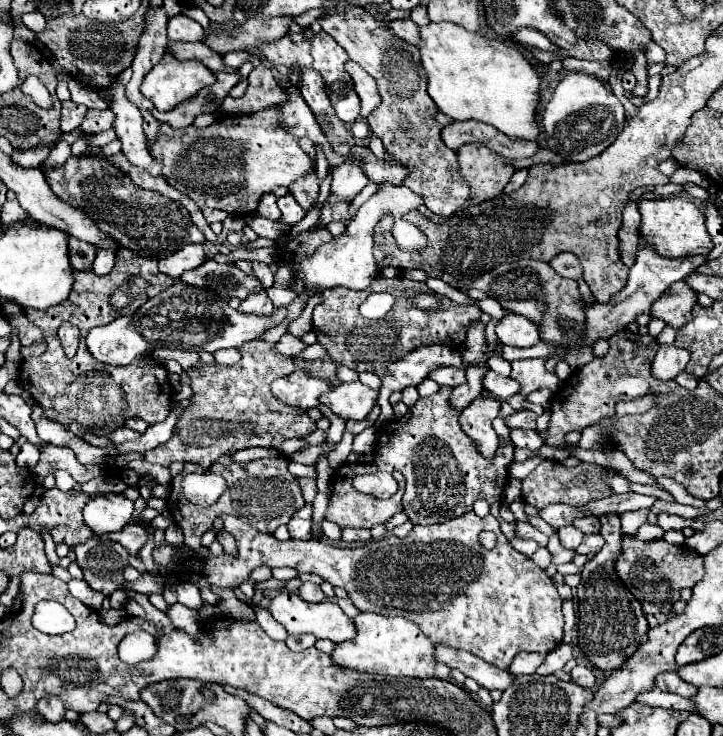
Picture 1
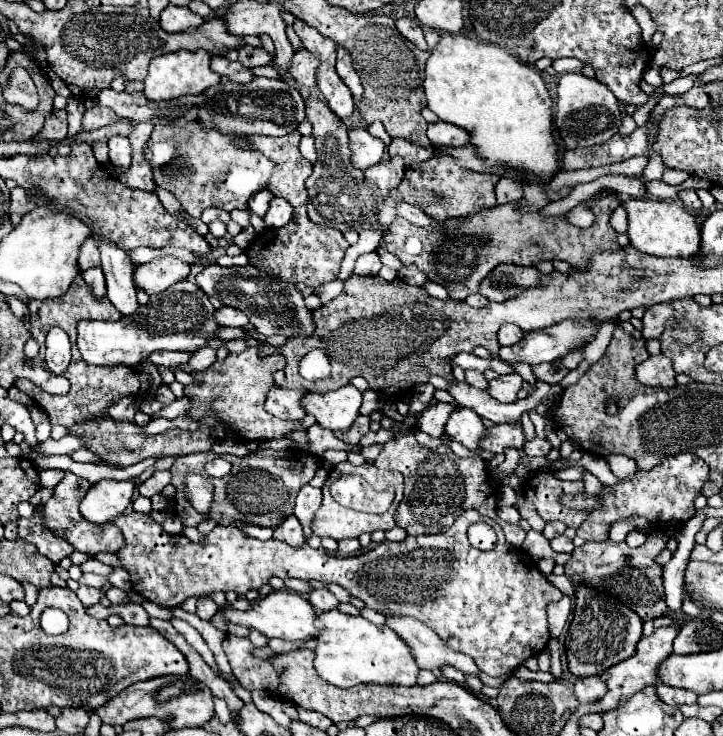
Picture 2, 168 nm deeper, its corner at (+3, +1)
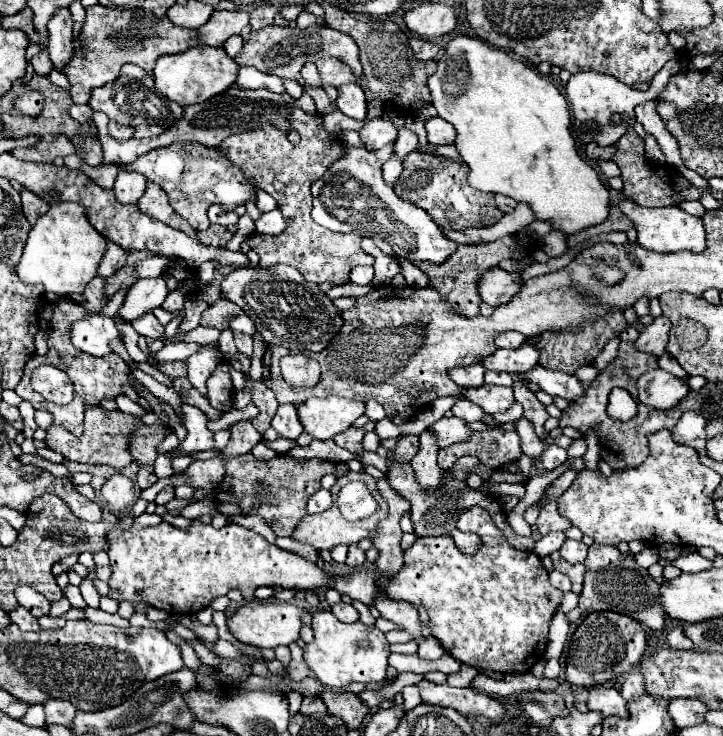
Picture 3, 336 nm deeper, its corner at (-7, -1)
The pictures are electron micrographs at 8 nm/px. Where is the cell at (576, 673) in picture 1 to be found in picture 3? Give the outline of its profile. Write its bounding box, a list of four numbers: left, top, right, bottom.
[588,686,628,716]

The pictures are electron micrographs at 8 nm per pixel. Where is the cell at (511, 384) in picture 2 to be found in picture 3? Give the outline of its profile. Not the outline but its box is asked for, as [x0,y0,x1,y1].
[462,386,514,414]

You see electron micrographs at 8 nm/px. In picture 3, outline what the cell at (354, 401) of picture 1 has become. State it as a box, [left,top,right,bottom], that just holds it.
[298,398,364,440]

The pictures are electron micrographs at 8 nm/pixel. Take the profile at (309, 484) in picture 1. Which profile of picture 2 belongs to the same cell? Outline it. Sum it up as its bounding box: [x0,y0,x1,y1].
[294,484,322,541]

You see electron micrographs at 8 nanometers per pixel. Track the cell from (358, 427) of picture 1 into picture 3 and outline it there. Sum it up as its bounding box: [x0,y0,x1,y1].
[334,426,366,452]

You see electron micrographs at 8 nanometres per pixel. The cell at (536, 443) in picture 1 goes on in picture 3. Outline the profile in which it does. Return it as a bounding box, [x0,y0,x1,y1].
[540,444,568,470]

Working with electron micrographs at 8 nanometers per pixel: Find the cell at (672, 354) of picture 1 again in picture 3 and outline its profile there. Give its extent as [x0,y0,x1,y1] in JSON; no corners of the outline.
[638,368,688,410]

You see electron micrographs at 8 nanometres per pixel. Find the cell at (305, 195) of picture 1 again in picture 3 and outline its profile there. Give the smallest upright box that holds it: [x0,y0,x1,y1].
[220,112,374,286]

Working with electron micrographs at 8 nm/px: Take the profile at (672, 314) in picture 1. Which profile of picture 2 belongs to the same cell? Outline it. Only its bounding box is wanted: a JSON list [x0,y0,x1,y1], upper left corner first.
[642,304,674,340]

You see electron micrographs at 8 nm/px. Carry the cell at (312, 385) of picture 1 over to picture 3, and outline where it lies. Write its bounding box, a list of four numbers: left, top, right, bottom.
[272,404,304,440]

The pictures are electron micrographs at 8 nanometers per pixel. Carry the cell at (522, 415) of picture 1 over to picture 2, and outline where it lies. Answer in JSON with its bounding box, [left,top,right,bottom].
[480,424,524,454]

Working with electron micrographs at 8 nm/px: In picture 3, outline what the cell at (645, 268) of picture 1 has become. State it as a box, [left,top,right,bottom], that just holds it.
[484,340,540,372]

